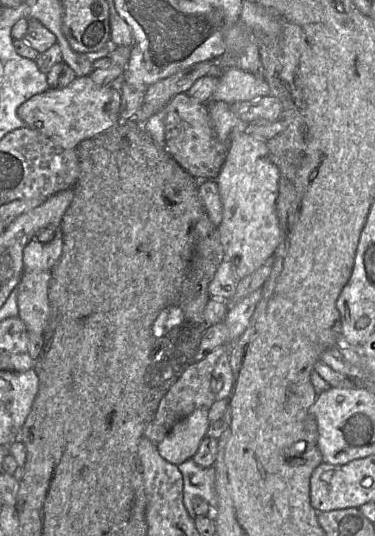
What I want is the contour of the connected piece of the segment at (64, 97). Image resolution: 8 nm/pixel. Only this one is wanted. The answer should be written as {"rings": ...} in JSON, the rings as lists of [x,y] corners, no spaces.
{"rings":[[[89,75],[76,77],[64,88],[51,88],[34,95],[18,107],[17,115],[27,128],[50,138],[59,147],[75,149],[82,140],[121,123],[119,115],[110,115],[105,110],[113,88],[114,85],[97,85]]]}

